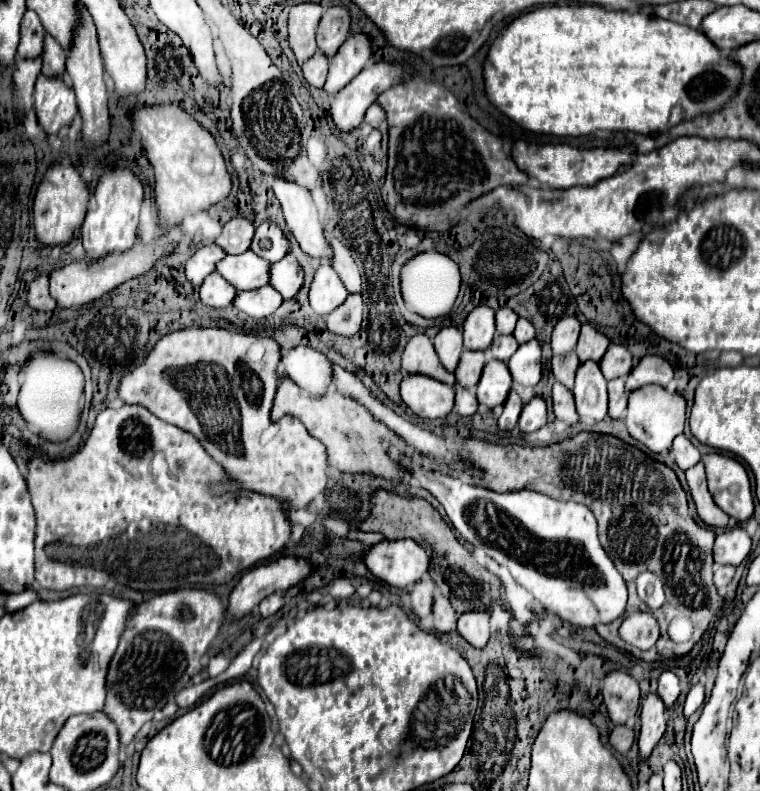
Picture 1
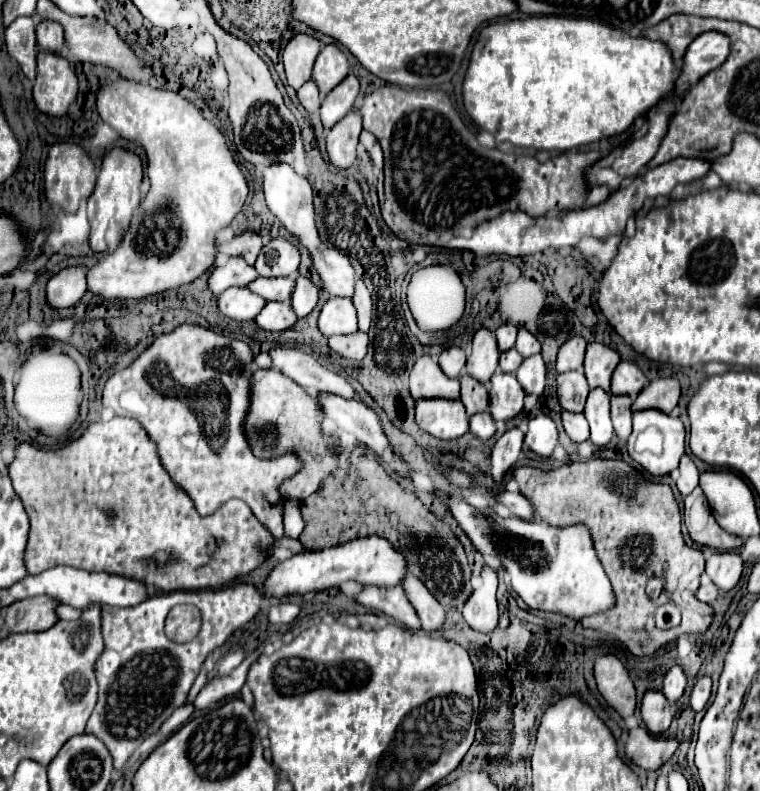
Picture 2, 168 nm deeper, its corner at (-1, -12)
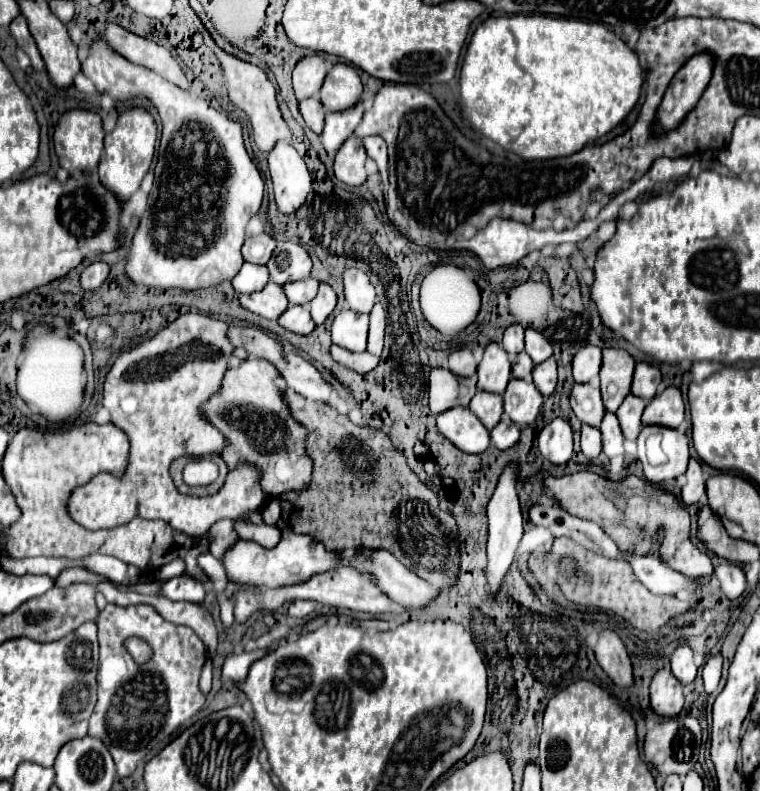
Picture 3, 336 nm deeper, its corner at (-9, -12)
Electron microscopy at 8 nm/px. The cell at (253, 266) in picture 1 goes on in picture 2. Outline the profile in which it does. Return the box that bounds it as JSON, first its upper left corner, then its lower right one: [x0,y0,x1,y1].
[247,278,293,300]

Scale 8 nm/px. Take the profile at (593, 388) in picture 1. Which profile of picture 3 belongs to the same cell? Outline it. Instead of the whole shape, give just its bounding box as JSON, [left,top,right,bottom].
[599,412,623,458]

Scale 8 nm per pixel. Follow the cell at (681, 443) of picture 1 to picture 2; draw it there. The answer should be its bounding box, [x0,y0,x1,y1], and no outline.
[677,454,699,496]

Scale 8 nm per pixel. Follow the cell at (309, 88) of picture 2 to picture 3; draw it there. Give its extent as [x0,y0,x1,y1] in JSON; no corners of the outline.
[299,98,327,134]

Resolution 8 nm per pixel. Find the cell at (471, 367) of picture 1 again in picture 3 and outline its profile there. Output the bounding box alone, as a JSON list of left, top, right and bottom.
[469,392,503,430]

